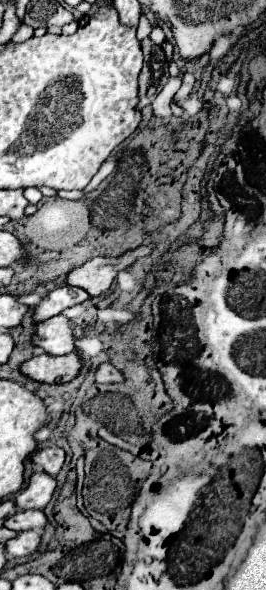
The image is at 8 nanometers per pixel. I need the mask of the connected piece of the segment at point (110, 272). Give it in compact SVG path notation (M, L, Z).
M154 242L142 244L130 252L126 252L120 258L92 258L86 264L74 268L68 274L68 284L70 286L78 286L84 288L90 296L102 296L110 290L110 284L114 282L114 278L118 276L118 272L130 268L132 264L136 264L138 260L150 256L156 250Z

